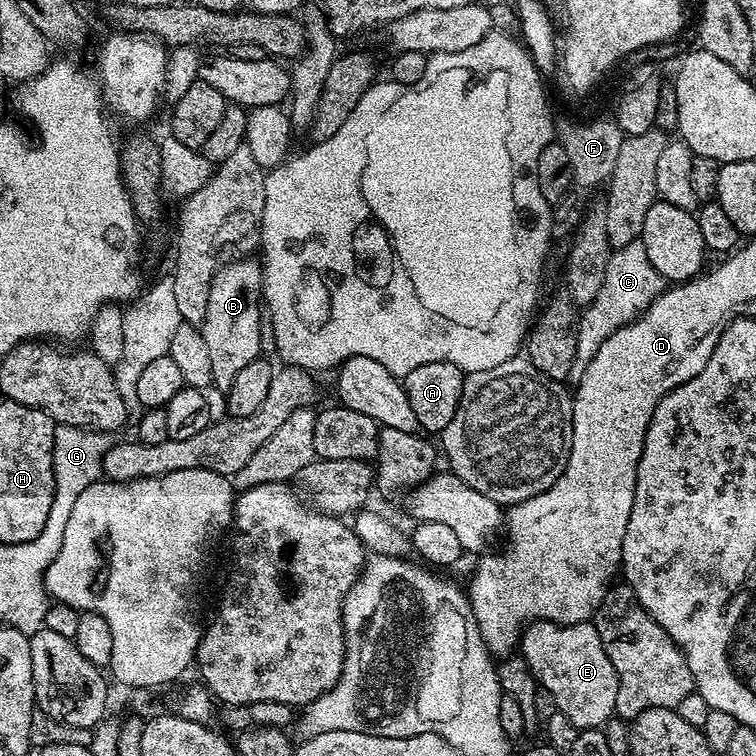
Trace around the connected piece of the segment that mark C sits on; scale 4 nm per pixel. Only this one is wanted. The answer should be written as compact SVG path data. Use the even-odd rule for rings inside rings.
M639 240L615 249L606 266L606 278L602 282L602 290L598 290L597 297L578 316L577 365L583 366L592 361L602 342L610 338L610 334L614 334L622 326L636 319L641 312L645 312L649 304L664 293L665 287L666 281L662 278L662 274L658 274L658 270L654 270L654 266L650 266L646 250L640 245Z

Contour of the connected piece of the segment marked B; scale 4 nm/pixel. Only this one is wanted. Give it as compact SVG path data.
M236 258L225 263L210 286L205 318L198 325L206 350L210 350L212 383L220 390L227 390L234 378L250 362L261 359L260 326L264 299L264 269L259 259Z

